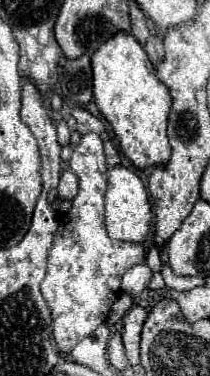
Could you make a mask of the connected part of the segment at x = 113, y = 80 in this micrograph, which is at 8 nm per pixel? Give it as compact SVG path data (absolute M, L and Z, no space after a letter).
M128 32L114 34L92 54L92 90L100 114L110 122L122 152L138 168L166 164L170 144L166 136L172 98L168 88L156 78L144 46Z

